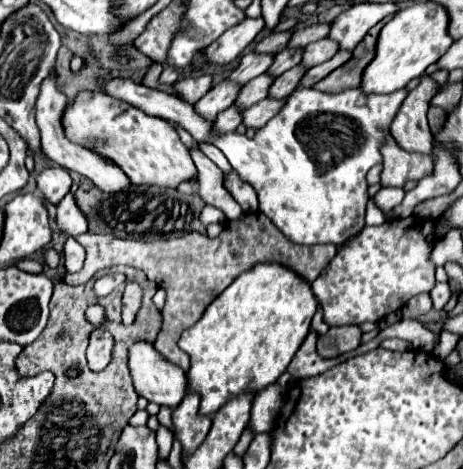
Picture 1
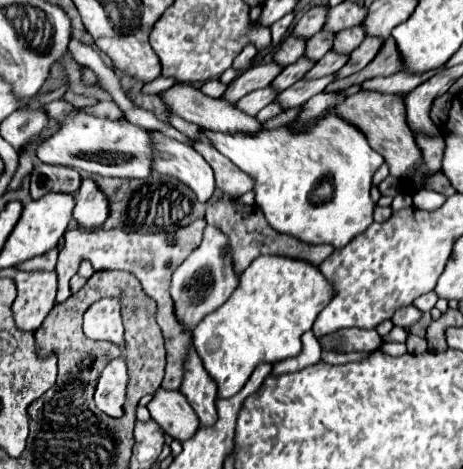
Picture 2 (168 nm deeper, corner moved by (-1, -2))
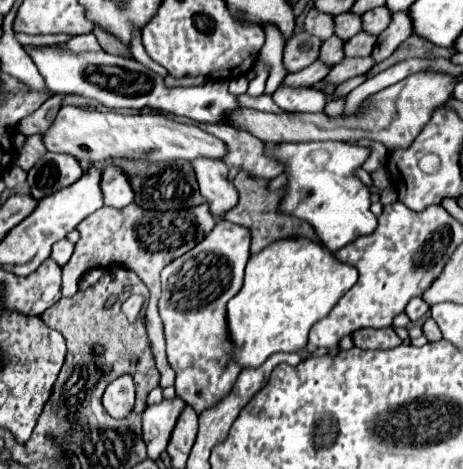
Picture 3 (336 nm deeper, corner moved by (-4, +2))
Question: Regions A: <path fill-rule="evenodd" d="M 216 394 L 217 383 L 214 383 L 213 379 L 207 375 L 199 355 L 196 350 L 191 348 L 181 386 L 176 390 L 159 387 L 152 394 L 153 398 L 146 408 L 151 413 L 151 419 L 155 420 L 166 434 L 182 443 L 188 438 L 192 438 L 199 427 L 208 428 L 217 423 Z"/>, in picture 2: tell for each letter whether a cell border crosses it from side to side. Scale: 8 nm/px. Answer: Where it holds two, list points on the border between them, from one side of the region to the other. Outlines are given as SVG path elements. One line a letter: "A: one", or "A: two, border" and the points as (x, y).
A: two, border (177, 389), (185, 396), (200, 426)

